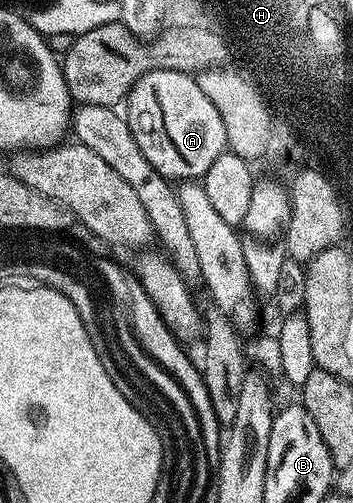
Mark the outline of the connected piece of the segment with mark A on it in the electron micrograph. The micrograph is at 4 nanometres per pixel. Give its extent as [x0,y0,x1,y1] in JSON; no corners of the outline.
[123,69,226,182]

